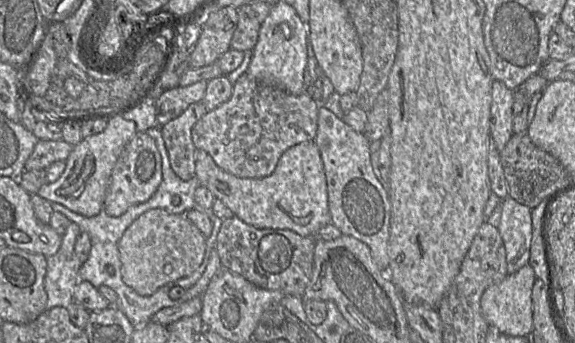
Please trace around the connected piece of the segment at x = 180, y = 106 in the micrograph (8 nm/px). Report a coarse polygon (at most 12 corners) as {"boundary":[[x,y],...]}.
{"boundary":[[208,81],[177,86],[155,101],[159,126],[202,102]]}

